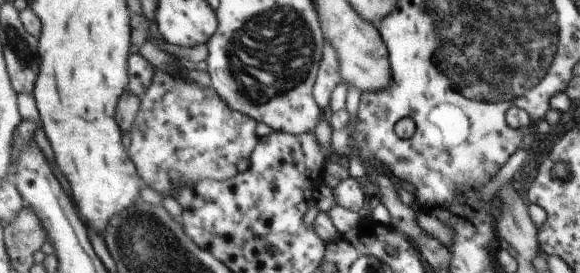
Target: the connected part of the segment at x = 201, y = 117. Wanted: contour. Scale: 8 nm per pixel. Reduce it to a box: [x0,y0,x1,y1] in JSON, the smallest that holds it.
[128,60,260,197]

